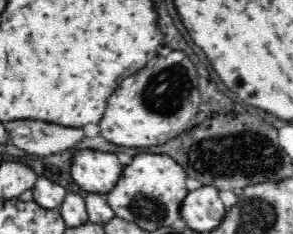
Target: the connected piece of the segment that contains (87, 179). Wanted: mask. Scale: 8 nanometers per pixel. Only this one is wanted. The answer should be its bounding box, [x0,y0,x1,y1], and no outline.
[70,151,123,195]

